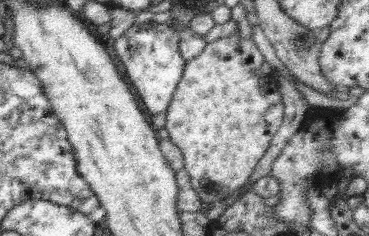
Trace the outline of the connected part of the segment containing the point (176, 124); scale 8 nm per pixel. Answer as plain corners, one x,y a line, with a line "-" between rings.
237,31
231,37
209,42
197,57
186,61
181,81
166,109
165,128
169,139
182,152
191,187
208,207
227,199
249,181
255,165
270,149
271,139
281,127
283,117
285,104
277,85
274,85
269,62
253,39
243,39

